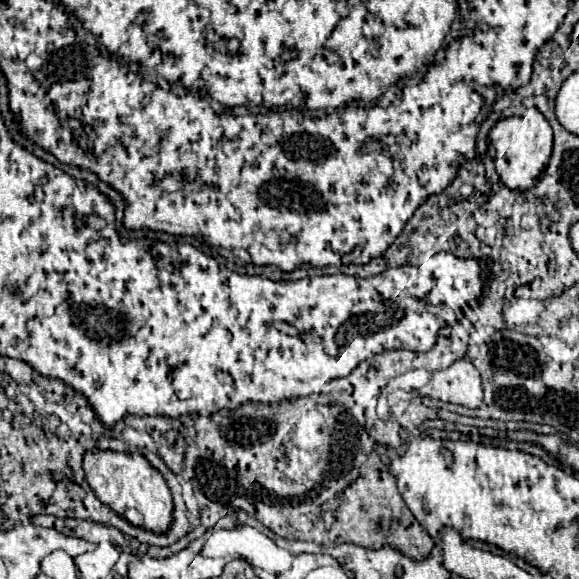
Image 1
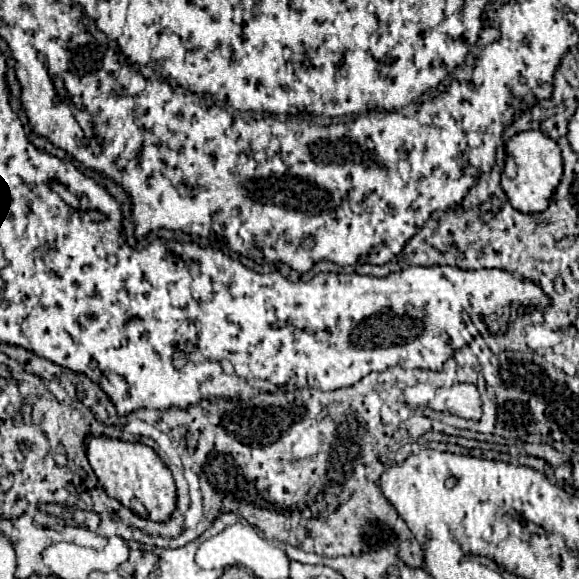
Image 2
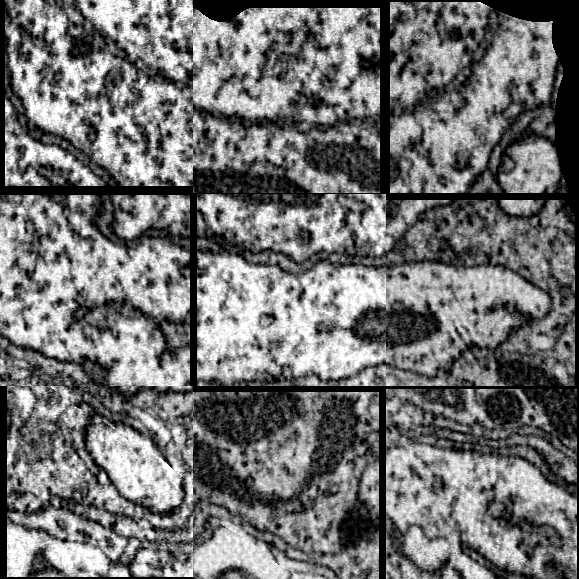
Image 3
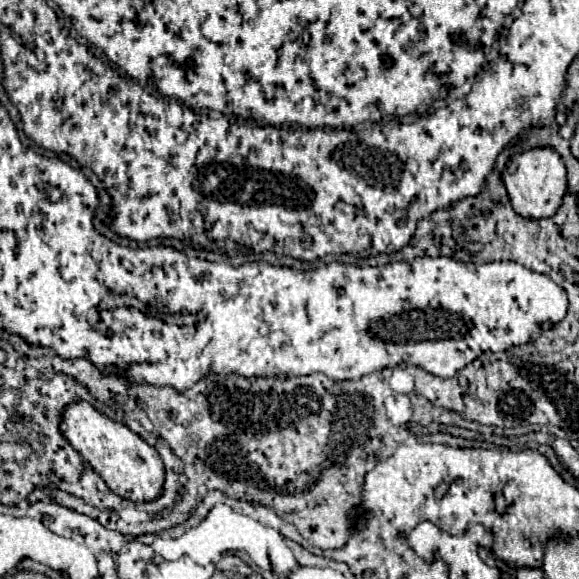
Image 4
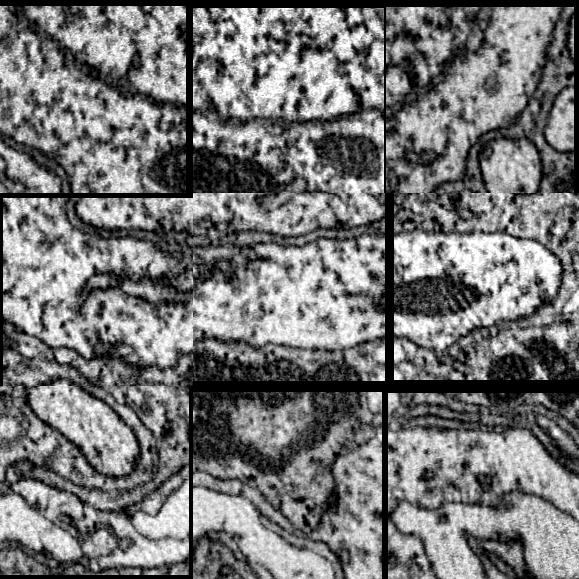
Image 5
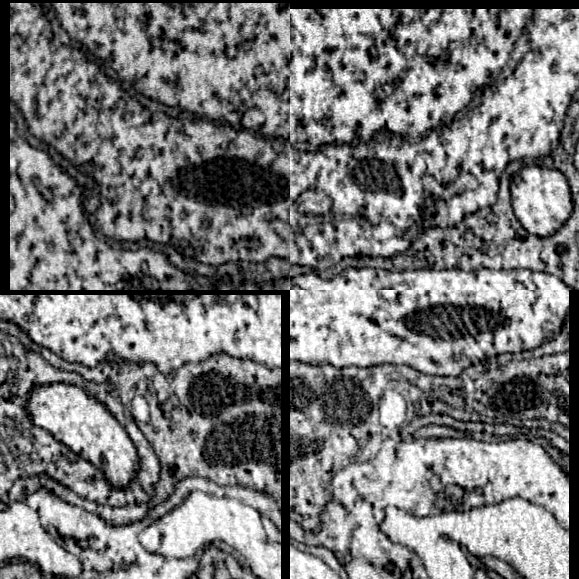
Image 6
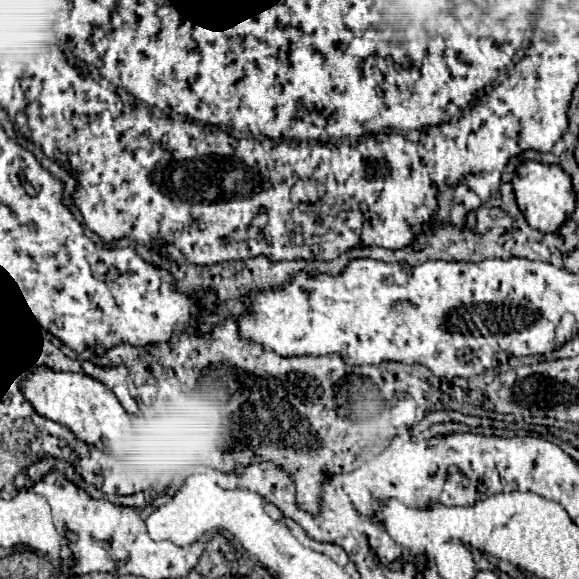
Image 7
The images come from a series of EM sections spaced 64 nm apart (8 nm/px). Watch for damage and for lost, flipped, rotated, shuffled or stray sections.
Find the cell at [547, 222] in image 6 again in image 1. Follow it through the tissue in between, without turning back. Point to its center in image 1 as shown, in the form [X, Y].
[529, 139]

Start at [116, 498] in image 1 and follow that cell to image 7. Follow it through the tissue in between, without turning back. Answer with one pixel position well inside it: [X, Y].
[77, 400]

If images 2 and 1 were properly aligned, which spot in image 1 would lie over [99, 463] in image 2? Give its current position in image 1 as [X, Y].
[89, 467]

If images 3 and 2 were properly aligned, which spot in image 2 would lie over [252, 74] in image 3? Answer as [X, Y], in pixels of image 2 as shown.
[265, 72]

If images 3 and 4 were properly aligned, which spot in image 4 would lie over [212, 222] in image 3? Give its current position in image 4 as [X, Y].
[215, 227]

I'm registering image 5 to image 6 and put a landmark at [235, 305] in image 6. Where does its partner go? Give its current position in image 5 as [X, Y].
[224, 279]

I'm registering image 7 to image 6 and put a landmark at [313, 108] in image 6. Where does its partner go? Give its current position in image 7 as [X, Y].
[313, 100]

